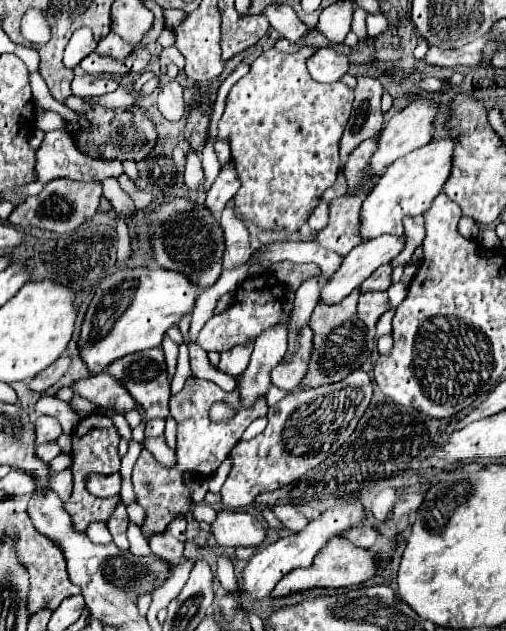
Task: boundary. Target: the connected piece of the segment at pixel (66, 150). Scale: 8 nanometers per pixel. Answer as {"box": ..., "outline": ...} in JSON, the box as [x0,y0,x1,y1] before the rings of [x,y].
{"box":[36,129,122,183],"outline":[[[66,129],[48,131],[36,153],[38,153],[36,169],[38,169],[40,183],[48,183],[48,181],[54,181],[58,177],[66,177],[72,181],[86,181],[86,183],[102,183],[108,177],[118,179],[122,175],[122,163],[118,163],[118,161],[94,161],[94,159],[86,157],[80,149],[76,149],[74,135],[66,133]]]}

